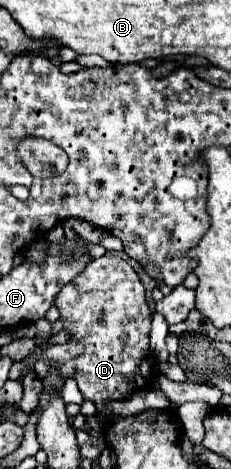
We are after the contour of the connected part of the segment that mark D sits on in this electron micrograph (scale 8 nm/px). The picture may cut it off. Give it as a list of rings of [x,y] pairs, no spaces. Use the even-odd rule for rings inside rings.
[[[116,255],[92,259],[90,265],[58,293],[56,307],[60,309],[64,329],[70,331],[74,341],[50,345],[44,351],[34,367],[40,377],[50,365],[58,367],[64,379],[68,375],[76,377],[80,393],[84,399],[94,401],[98,411],[104,411],[104,403],[110,399],[130,397],[136,379],[144,379],[144,375],[146,379],[152,379],[148,347],[152,315],[146,305],[140,277],[128,261]]]

